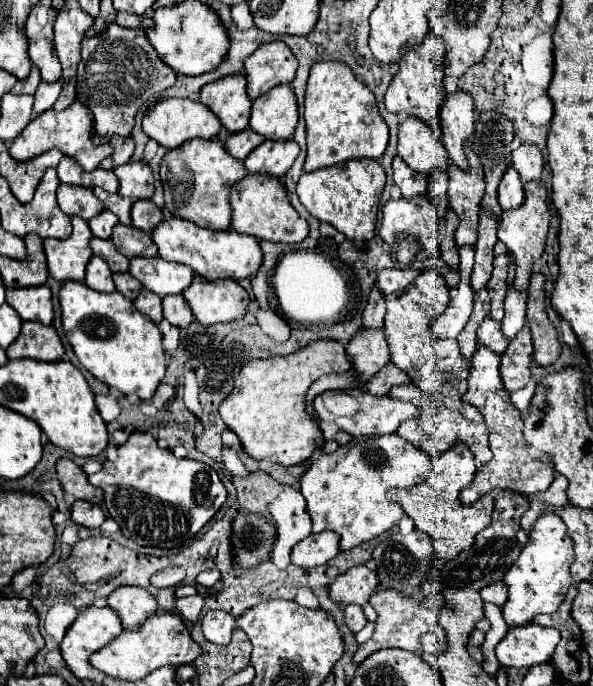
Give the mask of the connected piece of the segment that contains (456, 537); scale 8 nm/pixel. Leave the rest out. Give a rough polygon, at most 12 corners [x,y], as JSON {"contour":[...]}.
{"contour":[[466,445],[432,461],[420,485],[396,489],[440,561],[452,561],[490,525],[492,495],[470,507],[474,479]]}

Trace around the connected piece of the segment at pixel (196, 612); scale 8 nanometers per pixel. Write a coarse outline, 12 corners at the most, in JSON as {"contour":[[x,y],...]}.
{"contour":[[206,597],[176,599],[176,609],[186,621],[196,623]]}

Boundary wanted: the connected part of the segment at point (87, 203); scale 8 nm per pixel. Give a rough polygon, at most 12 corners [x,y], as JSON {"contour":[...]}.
{"contour":[[58,187],[58,207],[86,221],[104,211],[92,189]]}

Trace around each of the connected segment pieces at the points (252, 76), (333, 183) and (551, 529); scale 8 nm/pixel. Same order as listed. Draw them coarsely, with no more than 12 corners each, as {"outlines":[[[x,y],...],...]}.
{"outlines":[[[260,45],[244,63],[248,97],[290,83],[298,61],[288,45]],[[352,159],[302,173],[306,211],[352,241],[374,237],[386,173]],[[550,509],[508,569],[510,627],[564,601],[574,541]]]}

